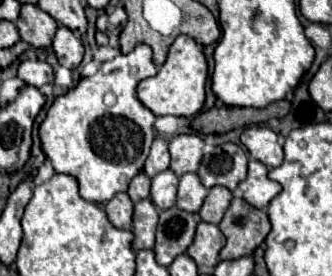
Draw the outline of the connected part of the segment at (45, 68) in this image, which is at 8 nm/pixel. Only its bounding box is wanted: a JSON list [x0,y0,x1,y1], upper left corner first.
[17,59,53,87]

